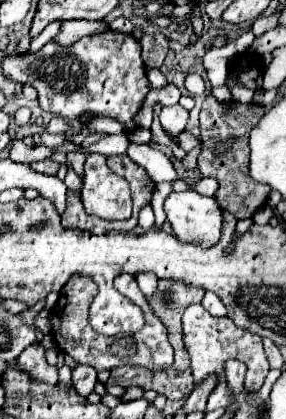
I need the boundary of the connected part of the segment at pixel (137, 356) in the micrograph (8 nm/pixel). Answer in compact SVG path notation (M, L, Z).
M132 274L116 276L116 290L120 294L124 294L126 298L132 298L132 302L142 308L142 312L146 316L146 326L140 332L134 332L132 336L128 336L128 334L118 334L118 336L96 334L88 322L88 308L96 296L96 284L94 284L94 280L88 280L88 276L72 276L72 280L68 280L68 284L62 288L58 306L54 308L54 316L52 316L50 334L54 336L58 348L64 350L66 354L70 354L78 364L88 364L88 366L94 366L96 370L112 370L112 368L124 366L124 364L146 366L150 370L170 368L172 360L174 360L174 350L168 342L166 326L152 314L134 276Z

